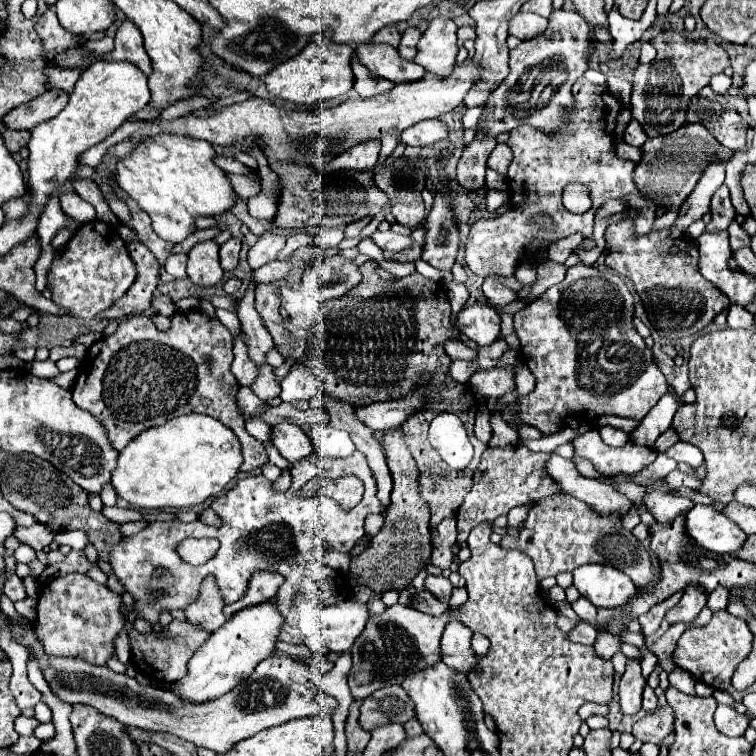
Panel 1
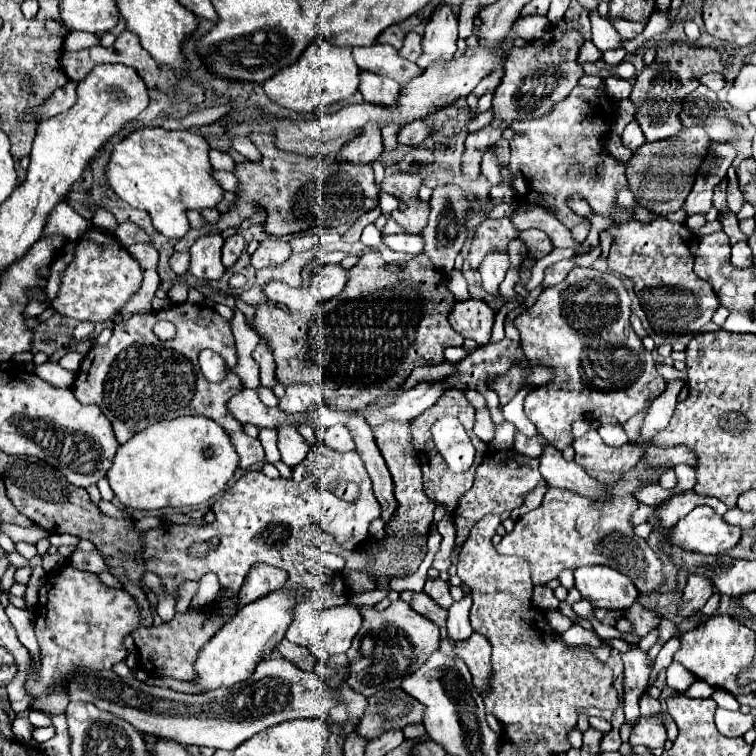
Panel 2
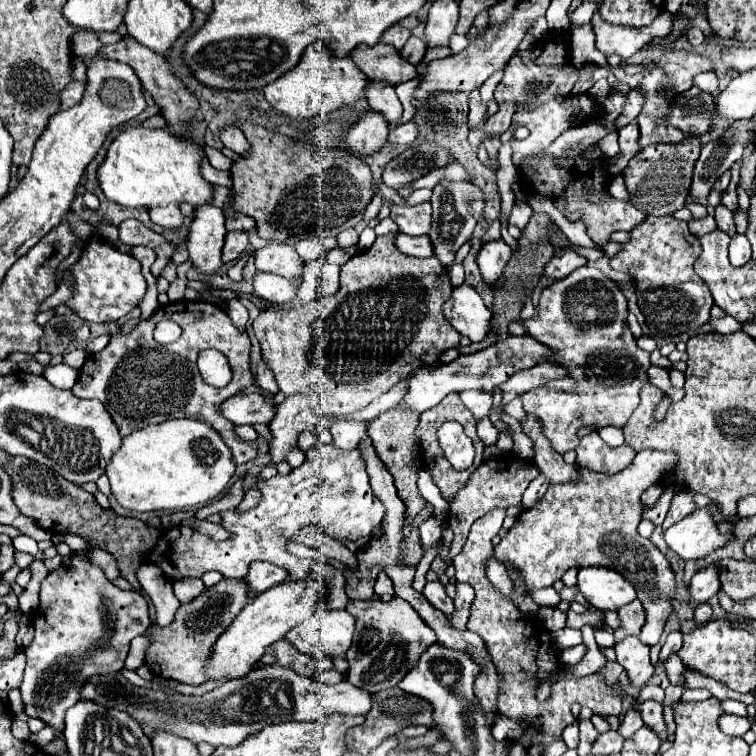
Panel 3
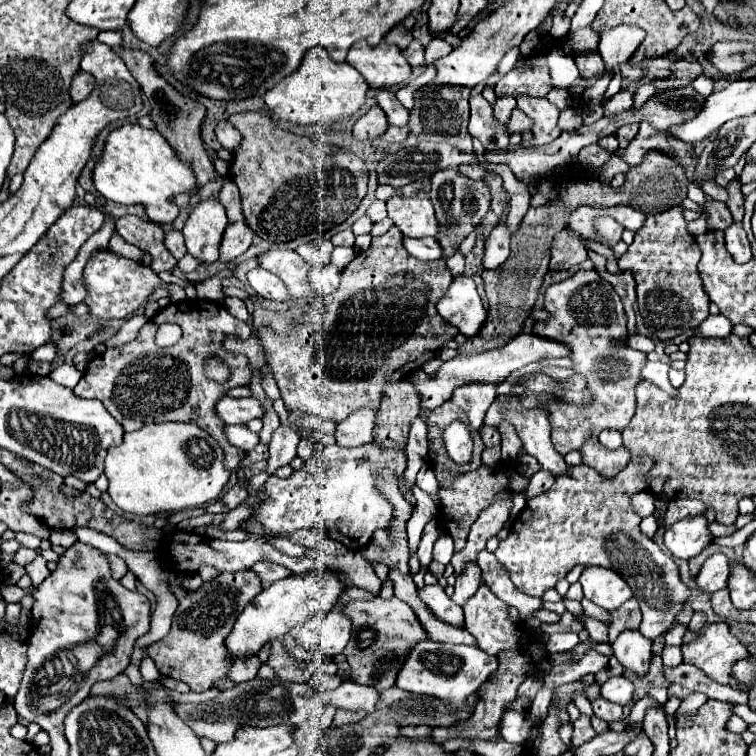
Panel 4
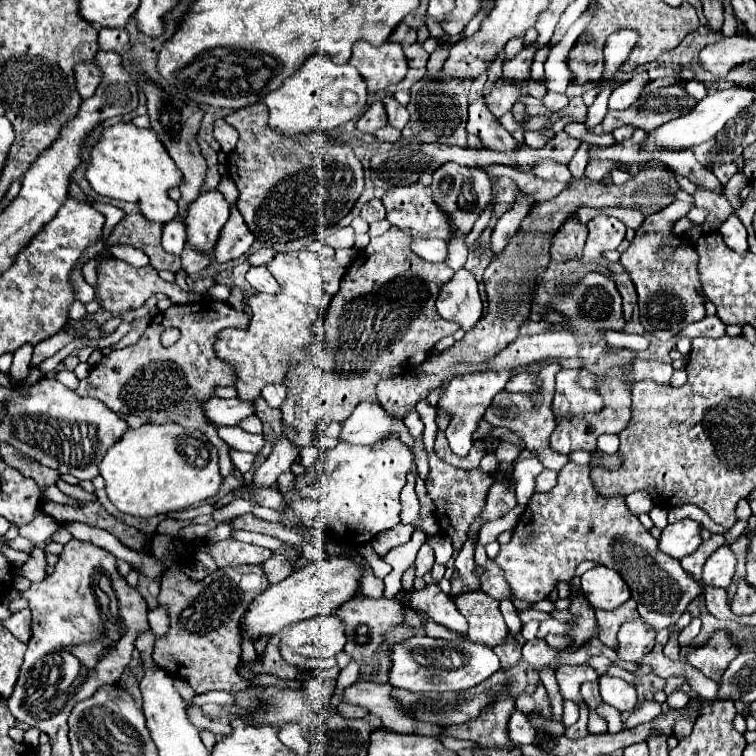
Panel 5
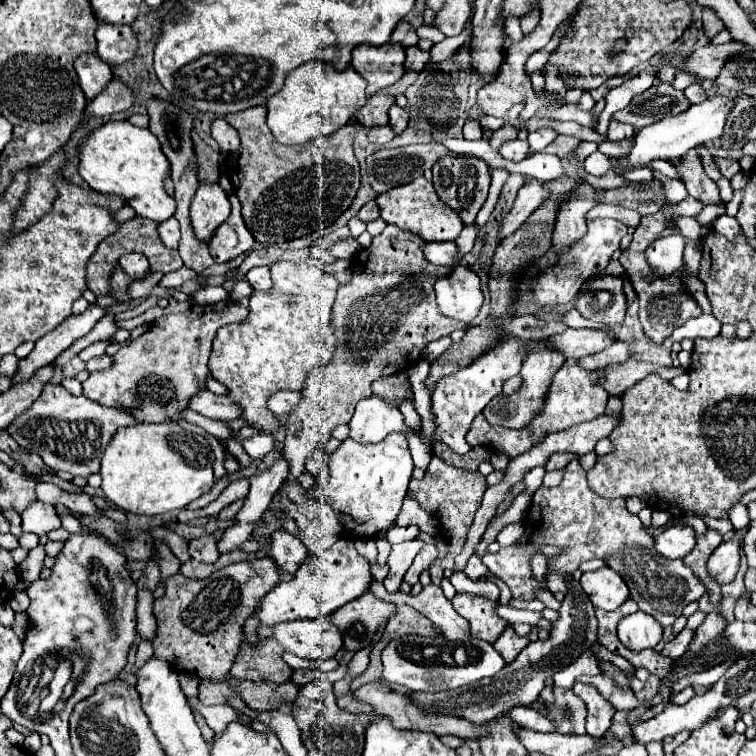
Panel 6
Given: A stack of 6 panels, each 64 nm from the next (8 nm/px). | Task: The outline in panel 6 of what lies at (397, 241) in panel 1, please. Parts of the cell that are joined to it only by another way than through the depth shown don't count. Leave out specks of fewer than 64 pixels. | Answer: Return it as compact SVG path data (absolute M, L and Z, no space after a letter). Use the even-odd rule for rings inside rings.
M456 242L448 244L426 244L426 258L432 262L432 264L438 264L438 266L448 266L452 268L454 262L458 262L458 246Z

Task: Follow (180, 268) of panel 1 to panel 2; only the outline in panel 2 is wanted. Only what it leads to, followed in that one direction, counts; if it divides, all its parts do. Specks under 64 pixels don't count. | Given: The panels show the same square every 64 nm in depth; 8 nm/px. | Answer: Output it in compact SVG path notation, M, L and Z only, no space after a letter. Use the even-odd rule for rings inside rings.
M180 252L180 254L172 254L170 258L170 268L174 270L174 274L182 276L188 270L188 254Z

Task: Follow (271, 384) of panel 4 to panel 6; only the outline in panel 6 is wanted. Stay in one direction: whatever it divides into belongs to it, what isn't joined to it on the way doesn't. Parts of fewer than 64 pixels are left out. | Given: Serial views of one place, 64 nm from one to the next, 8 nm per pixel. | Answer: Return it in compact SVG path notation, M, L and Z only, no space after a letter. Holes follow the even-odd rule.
M276 392L276 396L272 394L270 408L278 416L288 416L290 410L294 410L300 402L302 402L302 394L298 392Z

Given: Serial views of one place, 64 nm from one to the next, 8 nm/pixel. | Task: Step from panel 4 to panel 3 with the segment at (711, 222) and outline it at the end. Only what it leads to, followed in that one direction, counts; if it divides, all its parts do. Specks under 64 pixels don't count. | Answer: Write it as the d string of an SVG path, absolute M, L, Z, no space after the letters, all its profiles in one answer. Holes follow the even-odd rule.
M718 204L714 208L714 218L716 218L716 224L718 224L718 230L724 230L726 234L734 234L736 228L734 228L734 218L732 218L732 212L724 206L724 204Z

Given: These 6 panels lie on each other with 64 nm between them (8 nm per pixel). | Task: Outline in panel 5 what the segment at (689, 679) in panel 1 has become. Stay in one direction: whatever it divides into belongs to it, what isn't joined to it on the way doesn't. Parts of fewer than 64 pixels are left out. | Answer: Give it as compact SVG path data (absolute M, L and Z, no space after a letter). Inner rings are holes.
M674 630L669 637L667 644L663 649L663 653L672 660L678 660L680 658L680 648L678 646L678 630Z

